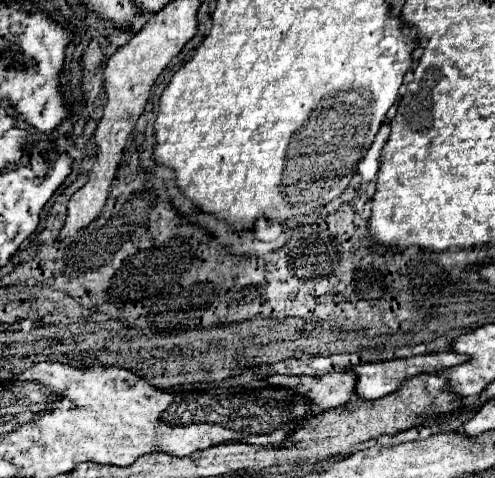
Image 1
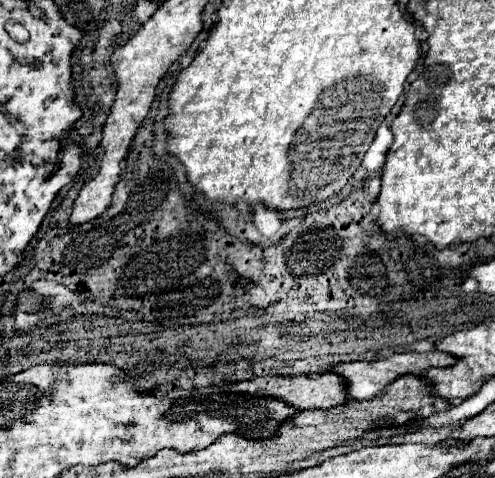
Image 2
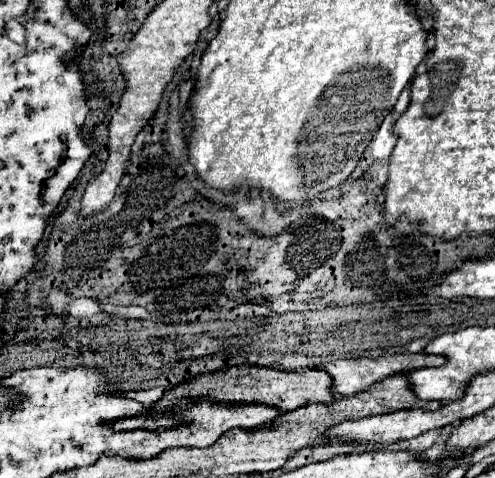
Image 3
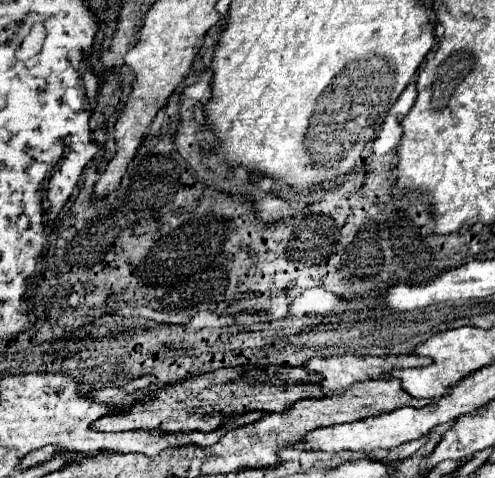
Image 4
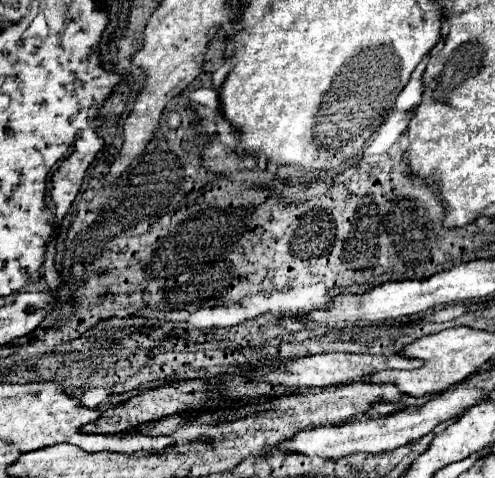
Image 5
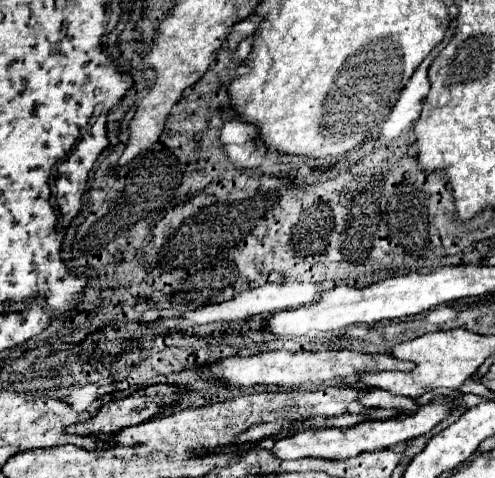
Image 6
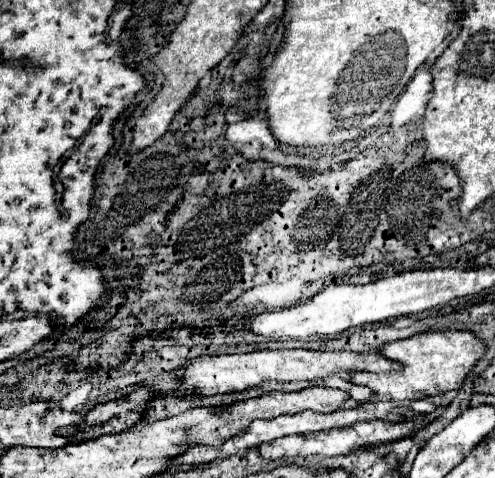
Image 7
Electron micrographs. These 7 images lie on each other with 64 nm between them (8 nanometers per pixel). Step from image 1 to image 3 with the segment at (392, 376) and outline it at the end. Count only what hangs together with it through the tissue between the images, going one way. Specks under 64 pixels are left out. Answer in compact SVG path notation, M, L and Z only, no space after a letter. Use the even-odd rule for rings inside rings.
M358 358L322 364L318 368L332 376L332 392L340 396L354 396L366 392L378 380L392 376L392 360L388 358Z

